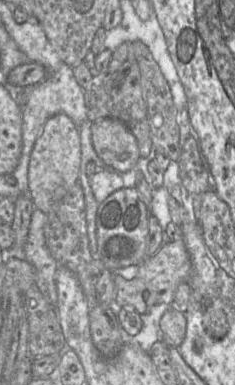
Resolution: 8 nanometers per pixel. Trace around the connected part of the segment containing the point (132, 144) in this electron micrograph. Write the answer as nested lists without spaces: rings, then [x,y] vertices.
[[[104,118],[92,124],[92,144],[107,165],[127,172],[141,158],[136,137],[128,126],[117,118]]]

